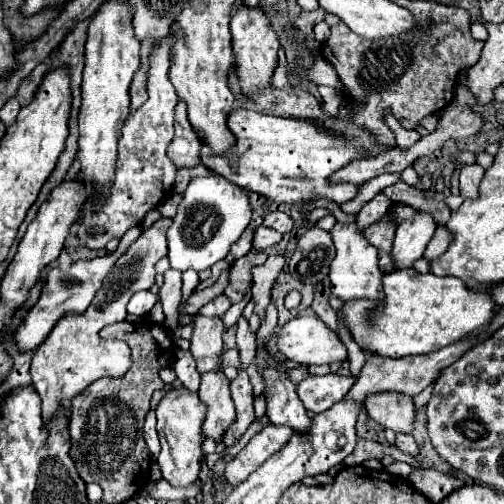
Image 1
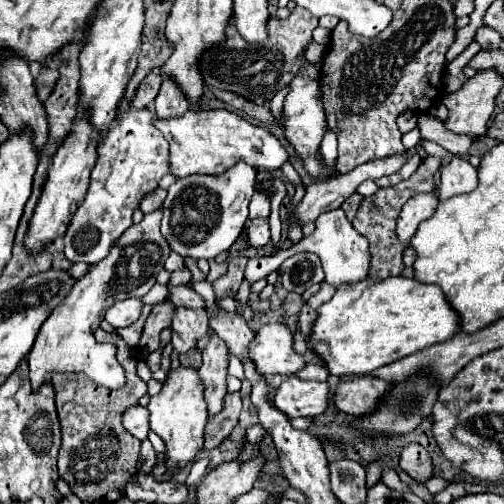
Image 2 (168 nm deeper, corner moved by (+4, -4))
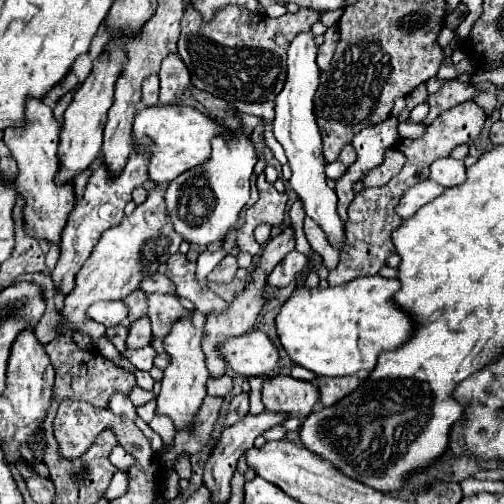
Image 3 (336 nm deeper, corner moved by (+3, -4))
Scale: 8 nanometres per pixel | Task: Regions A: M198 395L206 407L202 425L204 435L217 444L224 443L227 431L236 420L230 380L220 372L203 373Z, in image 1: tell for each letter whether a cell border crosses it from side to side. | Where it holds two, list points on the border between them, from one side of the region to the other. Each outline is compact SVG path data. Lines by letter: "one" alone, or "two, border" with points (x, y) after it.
A: one

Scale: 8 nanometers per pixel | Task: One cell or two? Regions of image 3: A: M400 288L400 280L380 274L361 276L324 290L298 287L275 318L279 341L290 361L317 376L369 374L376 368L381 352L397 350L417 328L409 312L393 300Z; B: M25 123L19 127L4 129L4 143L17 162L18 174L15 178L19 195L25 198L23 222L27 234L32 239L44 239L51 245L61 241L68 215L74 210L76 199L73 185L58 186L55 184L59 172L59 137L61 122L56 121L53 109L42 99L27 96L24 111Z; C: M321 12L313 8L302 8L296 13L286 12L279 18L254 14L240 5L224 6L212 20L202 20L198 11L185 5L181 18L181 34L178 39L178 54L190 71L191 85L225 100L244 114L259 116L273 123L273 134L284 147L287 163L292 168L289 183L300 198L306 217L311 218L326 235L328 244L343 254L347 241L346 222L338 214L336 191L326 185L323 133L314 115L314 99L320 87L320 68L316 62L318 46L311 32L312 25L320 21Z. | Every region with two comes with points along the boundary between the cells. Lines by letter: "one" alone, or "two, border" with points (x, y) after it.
A: one
B: one
C: two, border (310, 31), (302, 30), (288, 45), (286, 75), (284, 83), (275, 97), (272, 121)

